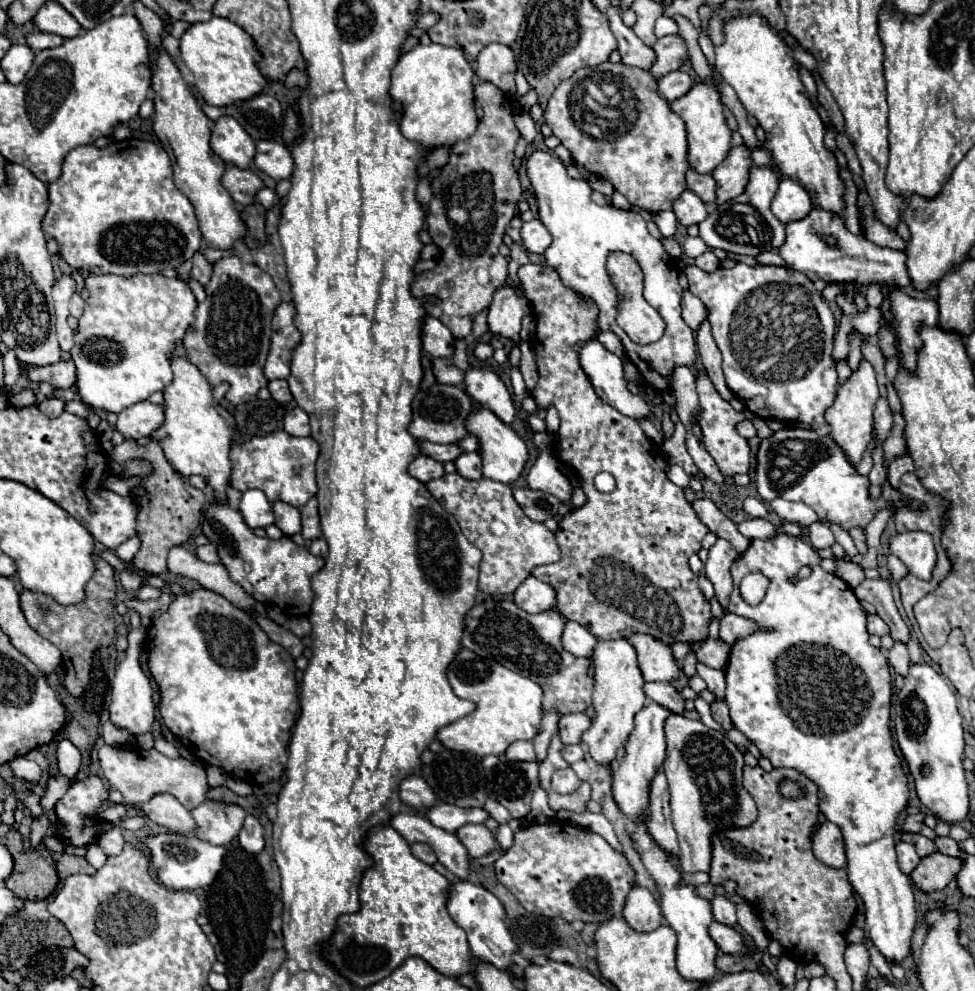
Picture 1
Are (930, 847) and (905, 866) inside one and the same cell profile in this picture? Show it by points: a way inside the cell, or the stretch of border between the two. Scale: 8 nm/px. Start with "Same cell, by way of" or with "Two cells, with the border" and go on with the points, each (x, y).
Two cells, with the border (898, 840), (911, 842), (916, 847), (916, 852), (918, 853), (918, 856), (920, 856), (921, 859)

